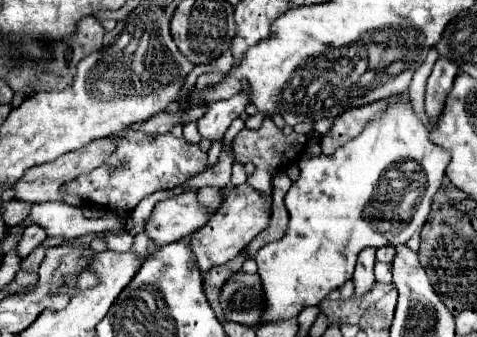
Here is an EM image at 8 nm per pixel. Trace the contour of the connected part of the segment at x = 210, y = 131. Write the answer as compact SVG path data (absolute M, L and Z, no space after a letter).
M241 92L229 100L219 100L215 104L209 104L209 112L197 122L199 134L209 142L221 140L231 122L239 118L239 114L245 110L247 104L249 104L247 92Z

